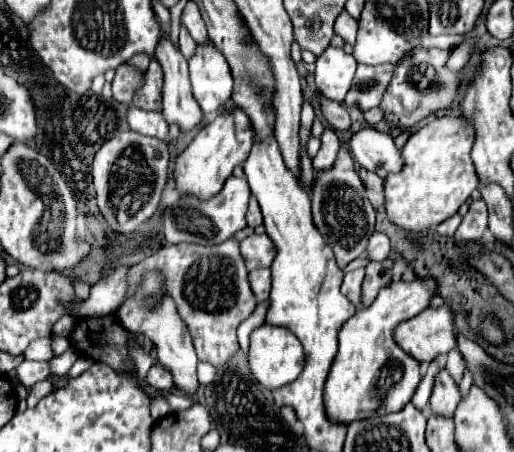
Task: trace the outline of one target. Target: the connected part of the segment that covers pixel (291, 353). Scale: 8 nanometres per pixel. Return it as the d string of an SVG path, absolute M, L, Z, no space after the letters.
M263 323L257 329L253 329L249 343L249 367L253 377L263 387L277 389L295 381L295 377L303 371L303 363L305 359L303 359L301 343L297 341L297 337L293 337L293 333L289 333L289 329L281 329L269 323Z

